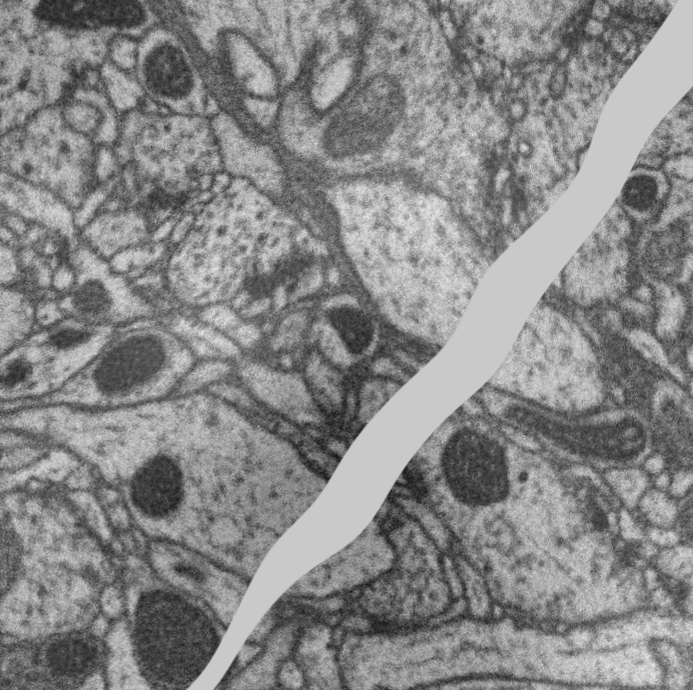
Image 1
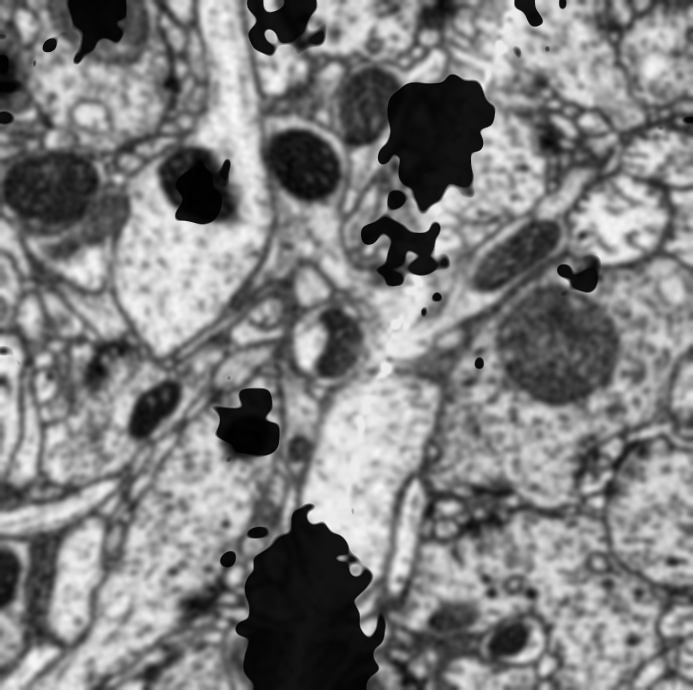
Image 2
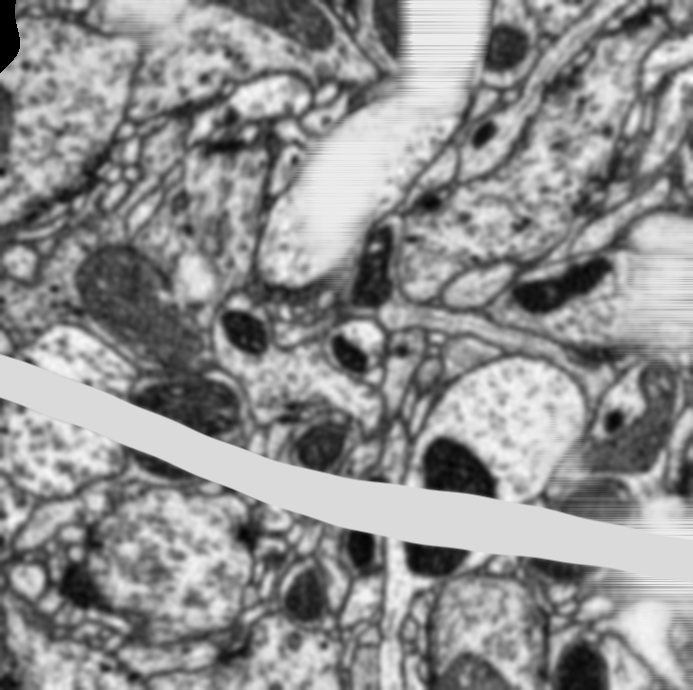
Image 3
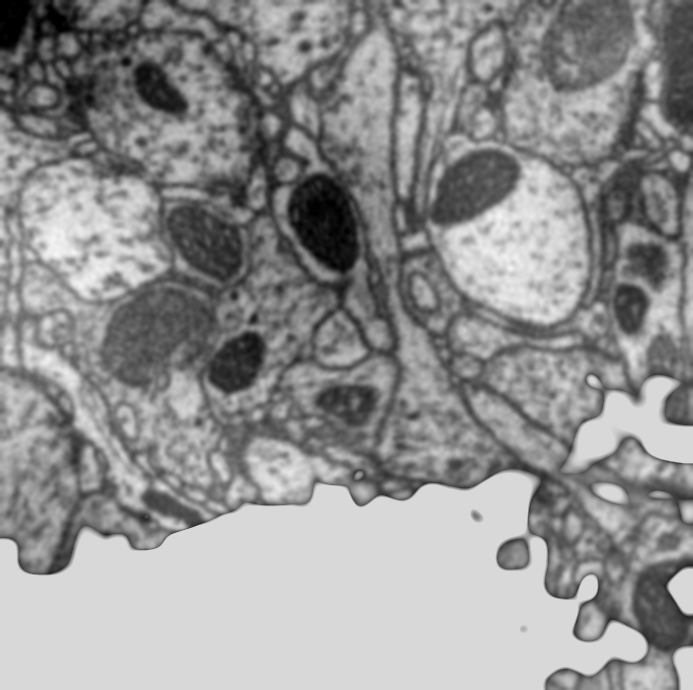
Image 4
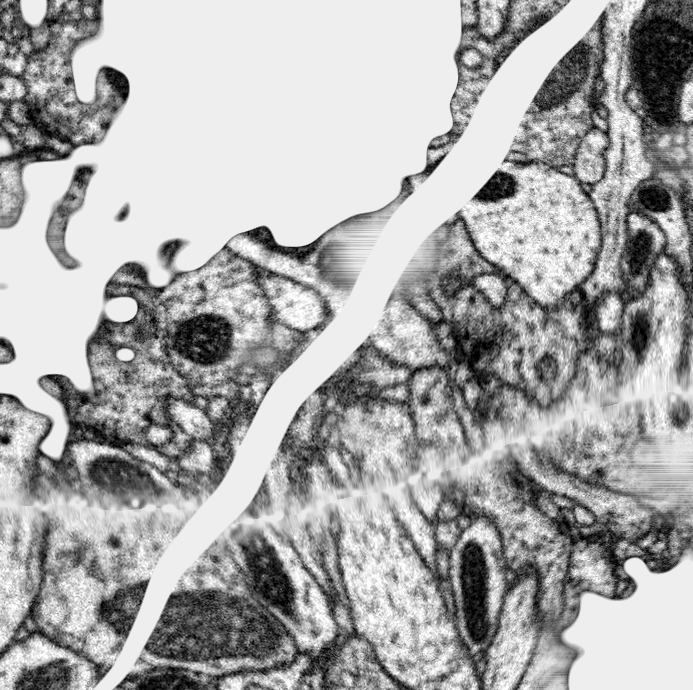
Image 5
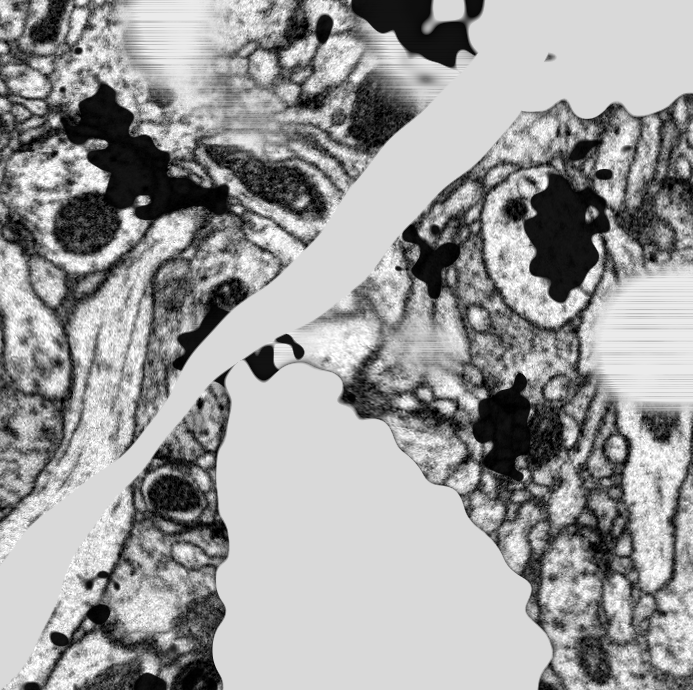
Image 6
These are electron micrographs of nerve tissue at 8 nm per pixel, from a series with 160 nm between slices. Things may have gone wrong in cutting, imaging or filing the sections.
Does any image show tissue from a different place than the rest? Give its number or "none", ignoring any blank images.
none

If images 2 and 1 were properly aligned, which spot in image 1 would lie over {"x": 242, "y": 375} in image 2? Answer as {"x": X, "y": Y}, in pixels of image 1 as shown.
{"x": 354, "y": 422}

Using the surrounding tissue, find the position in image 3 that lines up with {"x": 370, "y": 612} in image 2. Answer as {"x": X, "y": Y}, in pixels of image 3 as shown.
{"x": 381, "y": 83}

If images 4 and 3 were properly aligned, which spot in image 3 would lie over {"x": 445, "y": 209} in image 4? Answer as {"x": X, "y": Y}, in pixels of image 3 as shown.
{"x": 434, "y": 453}

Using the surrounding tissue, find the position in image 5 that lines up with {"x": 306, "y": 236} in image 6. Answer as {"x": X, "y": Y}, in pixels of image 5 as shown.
{"x": 286, "y": 261}

